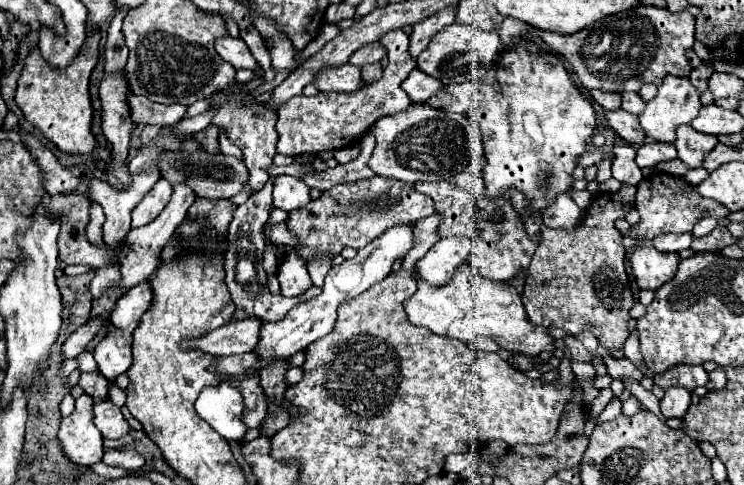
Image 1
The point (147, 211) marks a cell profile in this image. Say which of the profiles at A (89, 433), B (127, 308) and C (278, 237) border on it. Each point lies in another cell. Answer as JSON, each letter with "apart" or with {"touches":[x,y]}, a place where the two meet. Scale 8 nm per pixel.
{"A":"apart","B":"apart","C":"apart"}

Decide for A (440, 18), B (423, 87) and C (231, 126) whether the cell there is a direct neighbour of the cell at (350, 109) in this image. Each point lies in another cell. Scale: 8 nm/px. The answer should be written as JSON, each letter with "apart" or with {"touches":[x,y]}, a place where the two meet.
{"A":{"touches":[408,48]},"B":{"touches":[405,90]},"C":{"touches":[276,131]}}

